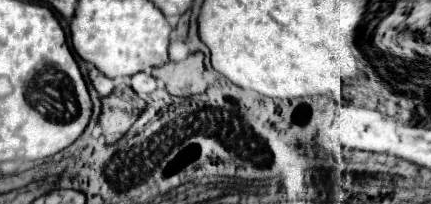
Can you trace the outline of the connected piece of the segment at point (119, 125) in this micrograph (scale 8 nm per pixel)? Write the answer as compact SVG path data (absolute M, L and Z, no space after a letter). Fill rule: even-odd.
M120 85L112 91L112 95L102 99L102 115L100 125L106 137L106 143L116 143L126 135L126 131L134 125L140 113L146 109L146 103L126 85Z

